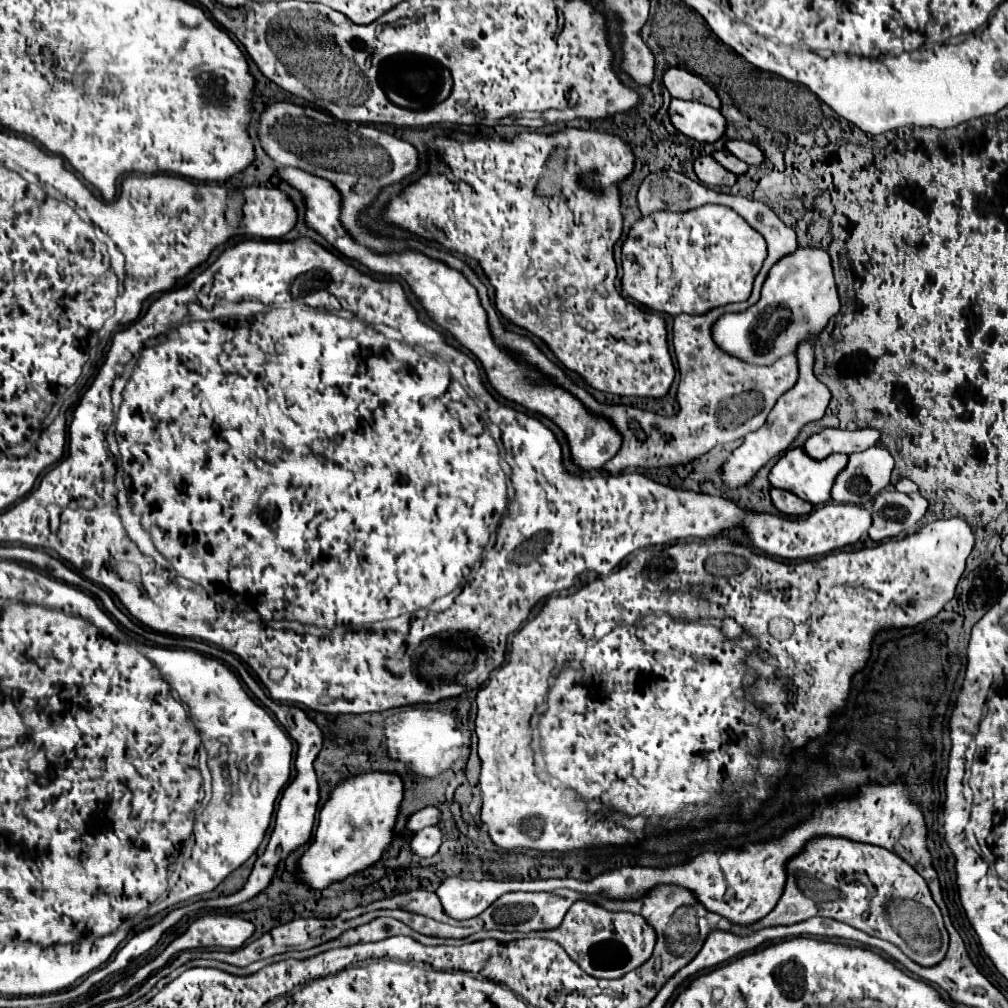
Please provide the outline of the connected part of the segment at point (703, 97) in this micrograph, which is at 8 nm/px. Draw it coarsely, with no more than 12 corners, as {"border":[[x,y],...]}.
{"border":[[668,68],[664,86],[672,98],[696,100],[716,110],[718,94],[696,74]]}

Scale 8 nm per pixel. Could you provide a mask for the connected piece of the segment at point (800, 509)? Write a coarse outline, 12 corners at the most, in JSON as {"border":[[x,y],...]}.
{"border":[[780,488],[770,490],[772,504],[786,516],[812,512],[812,504]]}

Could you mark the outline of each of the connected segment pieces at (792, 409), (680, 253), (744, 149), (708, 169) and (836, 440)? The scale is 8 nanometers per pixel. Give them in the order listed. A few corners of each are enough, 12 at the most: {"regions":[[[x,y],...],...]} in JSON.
{"regions":[[[814,344],[798,346],[800,378],[766,424],[724,464],[730,488],[746,484],[784,452],[832,398],[814,376]],[[728,206],[658,210],[622,244],[654,312],[744,302],[768,250]],[[728,140],[726,150],[750,166],[766,162],[764,152],[746,140]],[[712,156],[696,158],[694,172],[706,186],[734,186],[736,174]],[[824,428],[804,444],[808,456],[822,460],[834,452],[854,454],[876,446],[874,428]]]}

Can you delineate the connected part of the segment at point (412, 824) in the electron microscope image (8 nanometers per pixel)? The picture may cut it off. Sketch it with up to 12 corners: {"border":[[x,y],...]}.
{"border":[[436,806],[410,816],[406,828],[418,832],[438,824],[440,810]]}

